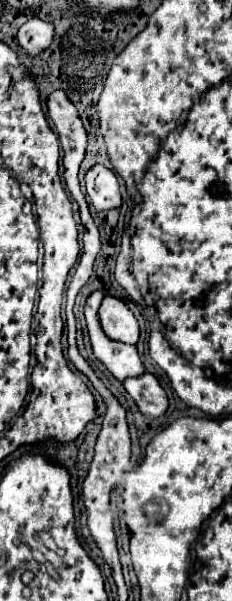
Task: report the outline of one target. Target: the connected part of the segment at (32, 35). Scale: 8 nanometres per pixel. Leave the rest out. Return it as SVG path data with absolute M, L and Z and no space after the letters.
M42 19L26 21L18 31L18 43L30 57L36 57L46 47L50 47L52 37L54 37L54 25Z

